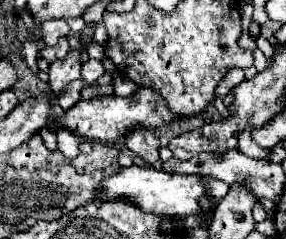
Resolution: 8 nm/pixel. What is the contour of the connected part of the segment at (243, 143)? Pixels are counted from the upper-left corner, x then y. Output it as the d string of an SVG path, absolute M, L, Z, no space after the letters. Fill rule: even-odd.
M246 128L238 136L238 150L243 154L257 159L266 159L269 155L269 149L258 147L250 138L250 129Z

